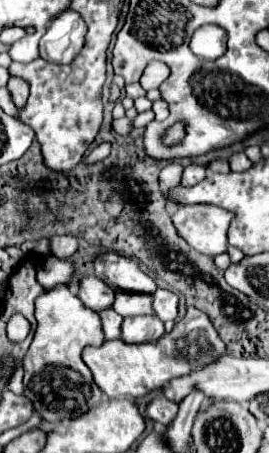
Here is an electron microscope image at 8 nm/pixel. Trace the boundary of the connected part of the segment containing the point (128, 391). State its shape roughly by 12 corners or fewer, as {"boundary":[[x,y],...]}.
{"boundary":[[189,307],[157,341],[81,357],[107,397],[143,397],[213,363],[213,325]]}

